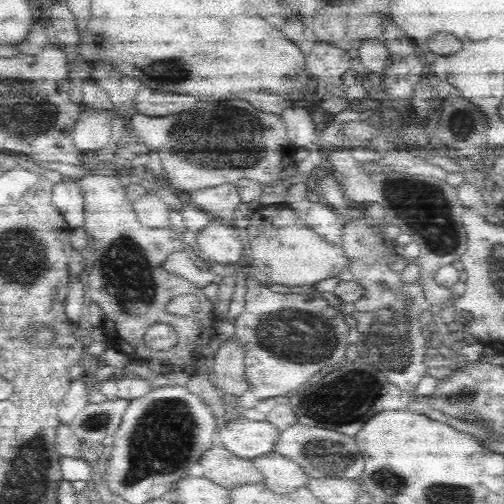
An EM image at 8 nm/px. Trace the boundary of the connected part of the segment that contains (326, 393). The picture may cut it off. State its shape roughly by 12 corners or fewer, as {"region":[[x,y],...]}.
{"region":[[358,360],[288,398],[298,422],[353,437],[373,414],[432,397],[404,394]]}

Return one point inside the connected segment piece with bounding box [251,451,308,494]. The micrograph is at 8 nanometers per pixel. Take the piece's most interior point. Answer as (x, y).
(280, 474)

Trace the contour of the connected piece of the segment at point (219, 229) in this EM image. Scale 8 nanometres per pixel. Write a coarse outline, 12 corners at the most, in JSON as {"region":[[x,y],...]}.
{"region":[[214,219],[196,233],[208,264],[240,264],[247,243]]}

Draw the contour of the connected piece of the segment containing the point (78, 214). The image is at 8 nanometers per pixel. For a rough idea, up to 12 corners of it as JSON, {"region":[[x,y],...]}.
{"region":[[81,182],[52,188],[53,205],[72,229],[84,224]]}

